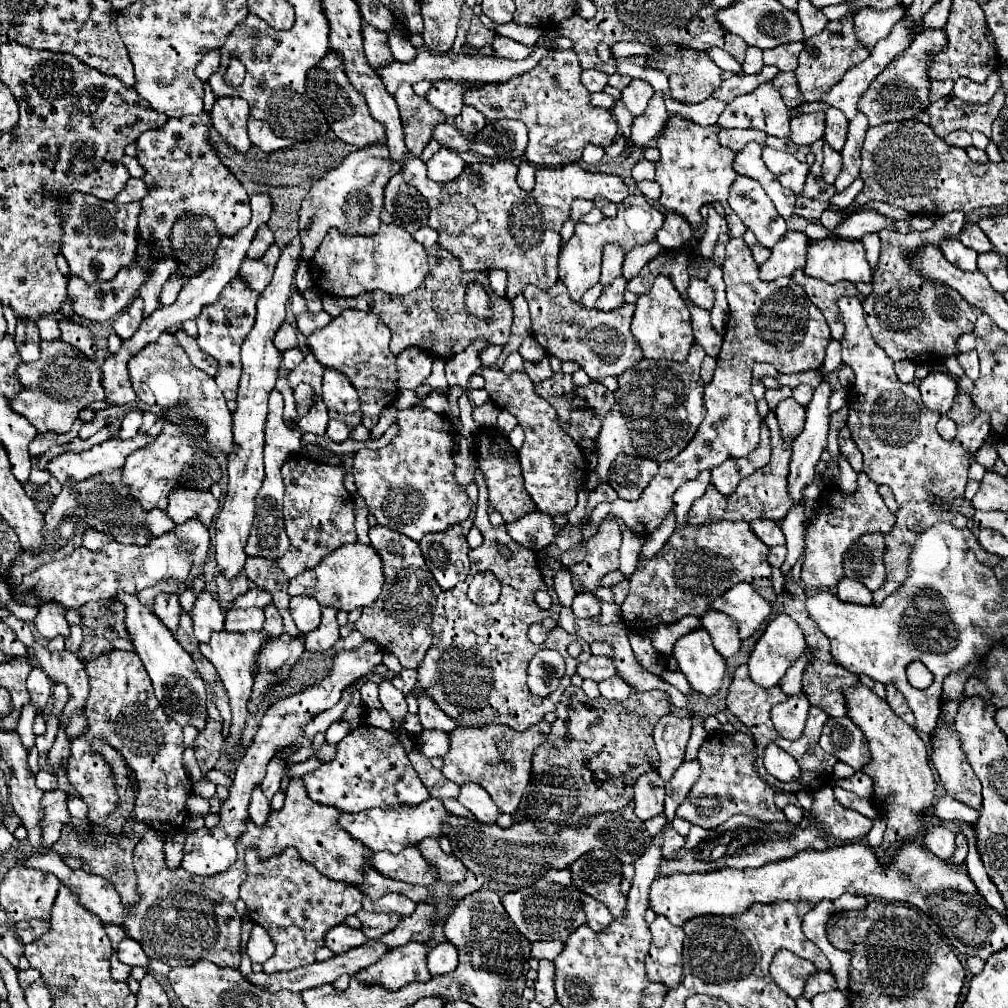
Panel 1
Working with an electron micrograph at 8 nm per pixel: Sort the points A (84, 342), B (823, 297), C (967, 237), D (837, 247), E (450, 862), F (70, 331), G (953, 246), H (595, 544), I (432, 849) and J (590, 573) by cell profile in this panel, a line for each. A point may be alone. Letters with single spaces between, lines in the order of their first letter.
A F
B
C
D
E I
G
H J

